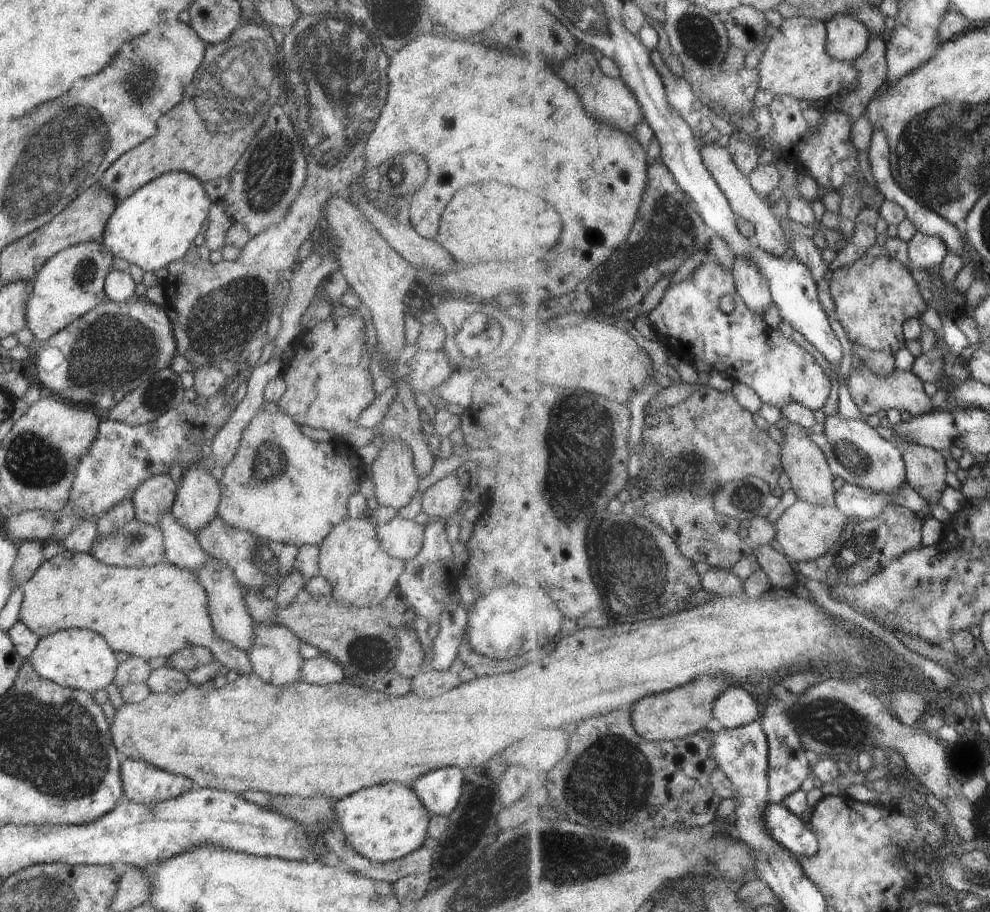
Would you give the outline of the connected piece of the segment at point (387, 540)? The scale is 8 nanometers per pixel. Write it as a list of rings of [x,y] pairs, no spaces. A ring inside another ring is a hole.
[[[395,516],[390,521],[374,526],[380,548],[388,556],[407,561],[414,558],[421,549],[425,526],[413,519]]]

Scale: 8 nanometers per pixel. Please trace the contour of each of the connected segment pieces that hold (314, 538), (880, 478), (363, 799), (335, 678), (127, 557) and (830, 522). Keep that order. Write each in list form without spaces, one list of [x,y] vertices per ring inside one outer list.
[[[260,411],[250,421],[250,424],[244,429],[242,438],[240,439],[237,451],[232,457],[232,460],[222,468],[223,474],[219,477],[220,500],[217,508],[217,514],[221,516],[221,520],[225,525],[231,526],[235,529],[244,529],[259,537],[268,539],[272,542],[284,543],[292,545],[297,548],[304,545],[314,545],[319,547],[326,536],[330,534],[333,526],[339,525],[347,516],[347,502],[348,499],[354,494],[359,492],[359,484],[365,478],[365,464],[363,459],[357,454],[350,445],[337,438],[329,442],[313,441],[305,436],[301,431],[298,424],[293,421],[286,413],[280,412],[270,413],[268,411]]]
[[[835,413],[826,418],[823,429],[828,438],[826,452],[836,454],[838,460],[832,466],[835,476],[842,476],[846,483],[857,484],[875,493],[899,493],[906,485],[907,463],[904,458],[904,451],[896,442],[886,440],[868,422],[859,419],[844,418]]]
[[[386,783],[357,790],[337,800],[335,822],[341,826],[346,842],[374,862],[390,862],[418,850],[425,843],[429,810],[409,785]]]
[[[325,654],[306,659],[301,666],[301,681],[311,685],[326,686],[347,680],[343,667]]]
[[[134,517],[124,523],[116,532],[114,538],[98,535],[90,548],[90,554],[106,565],[117,567],[151,567],[166,562],[165,540],[159,527],[144,524]]]
[[[800,499],[777,520],[777,540],[784,552],[795,564],[802,561],[815,561],[830,553],[842,538],[847,524],[852,519],[836,505],[815,505]]]

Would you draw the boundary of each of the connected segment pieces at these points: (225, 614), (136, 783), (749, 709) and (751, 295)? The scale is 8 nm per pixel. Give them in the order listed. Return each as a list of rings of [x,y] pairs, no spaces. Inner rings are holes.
[[[207,555],[205,565],[197,570],[196,576],[208,595],[209,615],[218,636],[248,654],[254,636],[254,622],[245,605],[247,590],[237,581],[234,571],[212,555]]]
[[[138,759],[121,764],[121,781],[126,799],[152,804],[175,799],[194,788],[194,782]]]
[[[732,685],[724,694],[721,694],[721,697],[716,701],[715,718],[727,729],[737,729],[756,721],[762,722],[762,705],[748,690],[740,686]]]
[[[738,257],[734,262],[733,273],[737,280],[738,290],[749,309],[761,315],[766,314],[775,299],[772,281],[763,268],[744,257]]]

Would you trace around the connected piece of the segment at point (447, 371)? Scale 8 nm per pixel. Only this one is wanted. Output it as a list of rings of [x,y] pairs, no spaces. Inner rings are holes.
[[[419,349],[408,364],[411,374],[409,385],[414,394],[430,394],[453,373],[451,361],[444,350]]]

